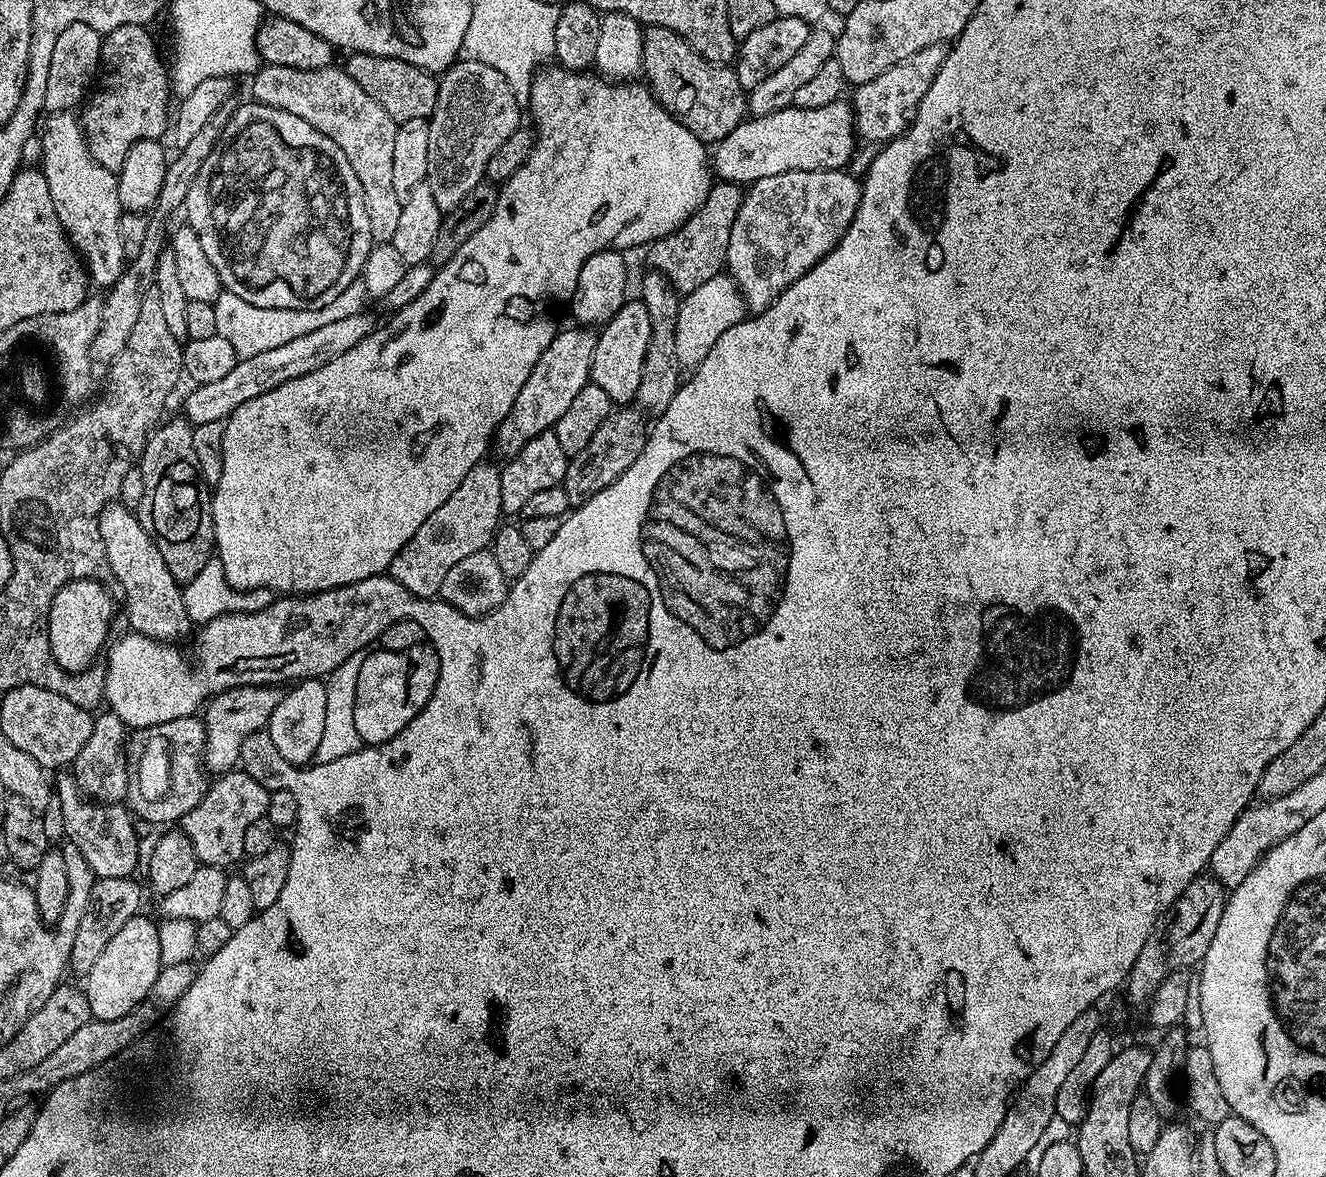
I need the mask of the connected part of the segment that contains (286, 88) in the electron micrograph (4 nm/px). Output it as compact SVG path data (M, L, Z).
M264 64L252 80L251 99L257 104L274 106L290 114L298 114L314 130L326 134L334 146L346 154L346 162L354 166L366 202L366 219L370 221L373 245L386 244L395 238L398 218L402 211L402 198L394 194L394 134L396 121L347 76L343 67L333 66L318 70L298 70L290 66Z

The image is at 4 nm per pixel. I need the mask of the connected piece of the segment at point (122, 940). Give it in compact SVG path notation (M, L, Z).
M145 914L131 916L124 926L113 932L110 942L106 942L106 950L98 954L98 962L90 966L86 974L88 984L83 985L88 995L90 1010L98 1020L122 1018L122 1014L130 1014L150 993L162 967L159 952L159 930L157 921L152 921Z

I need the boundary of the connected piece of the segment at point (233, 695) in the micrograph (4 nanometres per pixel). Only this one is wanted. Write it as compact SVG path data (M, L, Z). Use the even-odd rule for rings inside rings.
M247 684L241 688L228 688L207 701L202 712L204 722L202 763L209 773L223 774L237 767L240 748L245 738L251 732L267 729L270 714L277 711L281 695L281 689L271 684Z

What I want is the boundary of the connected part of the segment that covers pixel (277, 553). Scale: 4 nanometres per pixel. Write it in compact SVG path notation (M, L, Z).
M548 66L541 67L533 76L526 101L527 111L528 108L532 111L532 120L536 123L536 129L534 129L536 146L531 149L530 155L525 159L522 167L510 179L503 181L499 185L492 215L484 221L484 225L470 238L466 238L466 242L462 242L462 246L456 249L456 253L439 265L441 268L437 267L433 271L431 282L421 292L415 293L411 297L413 300L401 312L394 313L381 328L379 325L369 336L362 338L362 342L358 342L358 346L346 350L344 354L338 354L336 358L326 362L324 366L313 372L302 374L300 378L290 378L288 382L282 382L280 386L274 386L266 394L262 394L258 398L250 398L250 402L242 402L227 418L224 425L222 474L220 475L220 480L214 486L211 497L218 563L223 568L228 568L225 574L225 582L230 589L247 590L249 588L268 587L276 594L311 594L325 592L327 588L340 588L343 584L353 584L362 578L387 573L391 569L393 558L402 550L402 546L406 546L406 542L410 542L410 538L414 538L414 534L418 534L418 526L422 526L422 522L426 522L426 518L430 518L430 514L434 514L434 510L438 510L438 506L442 506L442 502L446 502L446 498L450 498L450 494L454 494L454 490L458 490L462 478L466 478L466 474L470 474L470 470L483 461L480 459L487 454L488 448L490 452L490 445L496 435L496 428L502 422L502 418L506 418L506 414L510 412L510 406L514 406L514 398L518 398L518 390L522 390L522 386L526 386L526 378L530 378L530 370L534 370L538 358L542 358L546 346L550 346L550 342L556 337L558 328L557 325L551 324L552 315L555 314L556 307L559 304L567 305L571 301L574 290L578 286L578 274L586 260L595 252L629 250L628 248L636 248L639 244L651 245L653 242L661 240L664 236L675 232L677 228L681 228L702 206L702 202L708 196L710 187L710 179L708 180L708 172L710 176L710 160L709 157L708 160L704 157L704 152L706 152L705 145L700 143L700 140L693 132L686 130L686 126L682 126L679 118L669 112L643 83L640 83L640 85L638 84L639 82L613 82L611 79L601 78L599 75L589 74L587 71L572 72L569 68L561 66L546 67Z

